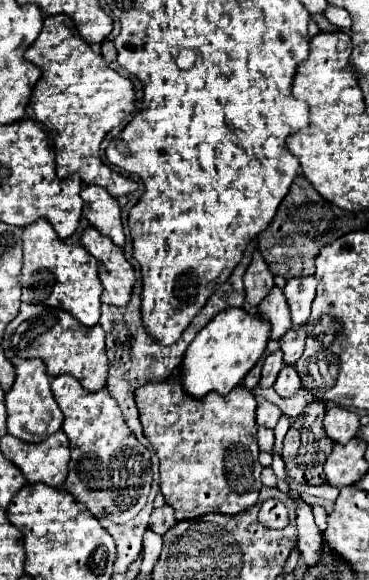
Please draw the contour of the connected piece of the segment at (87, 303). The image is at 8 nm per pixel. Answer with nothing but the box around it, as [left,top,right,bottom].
[22,220,102,328]

